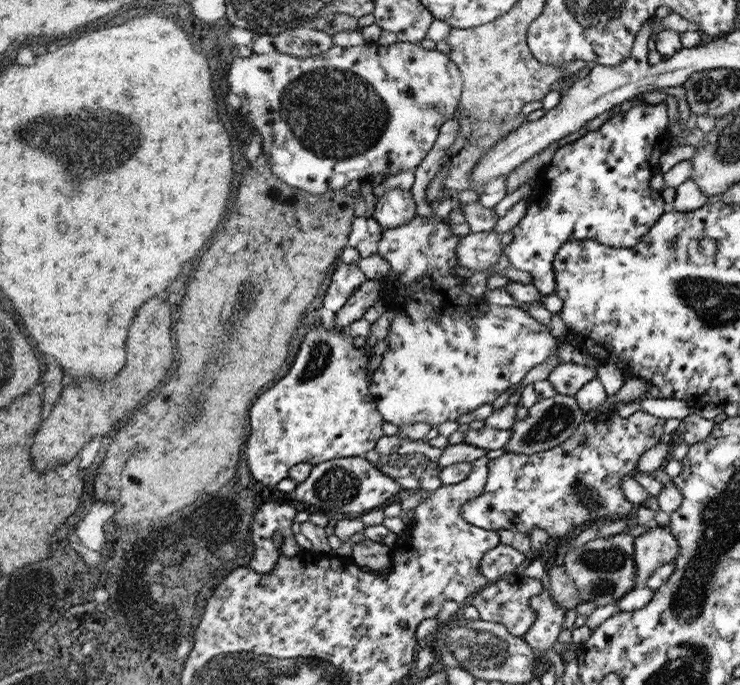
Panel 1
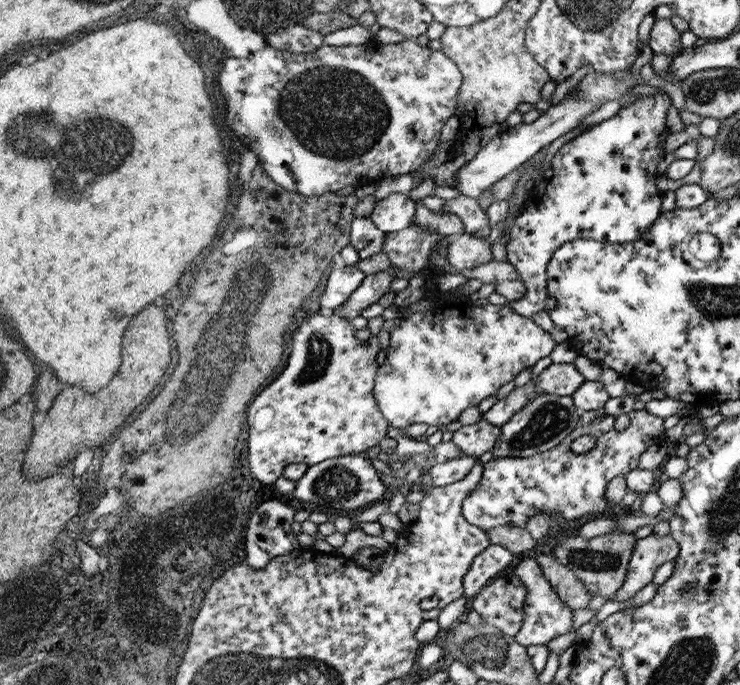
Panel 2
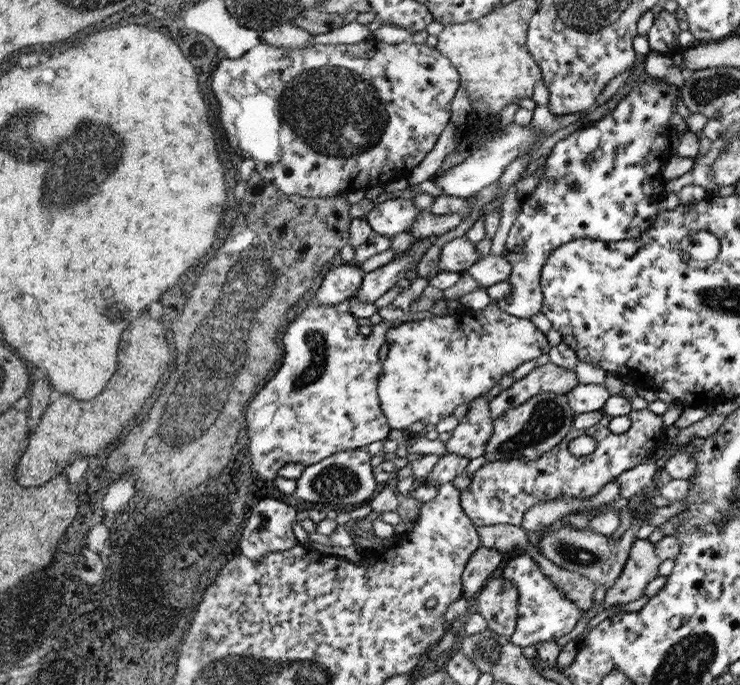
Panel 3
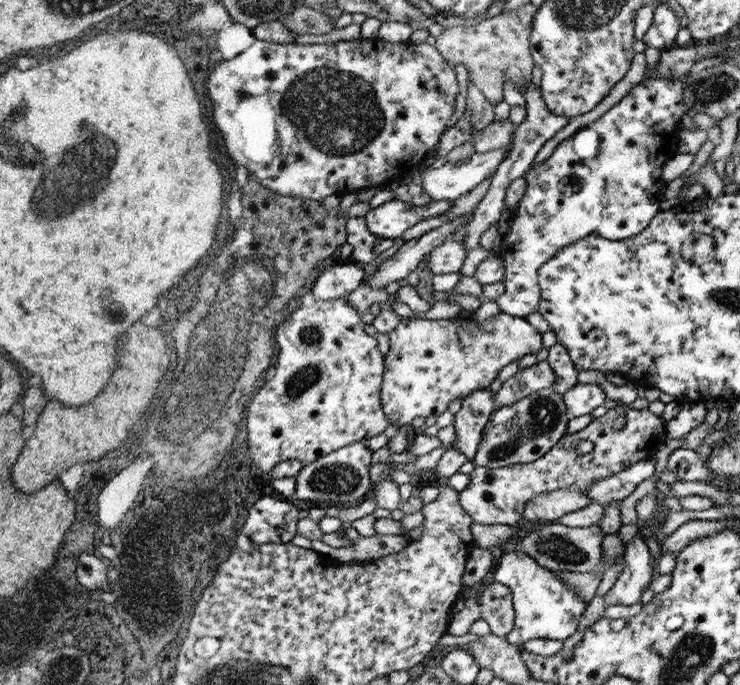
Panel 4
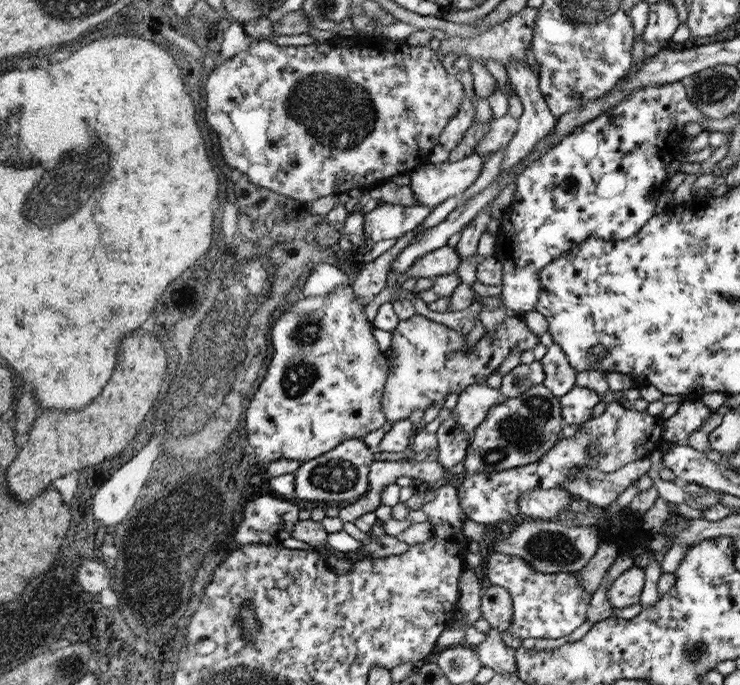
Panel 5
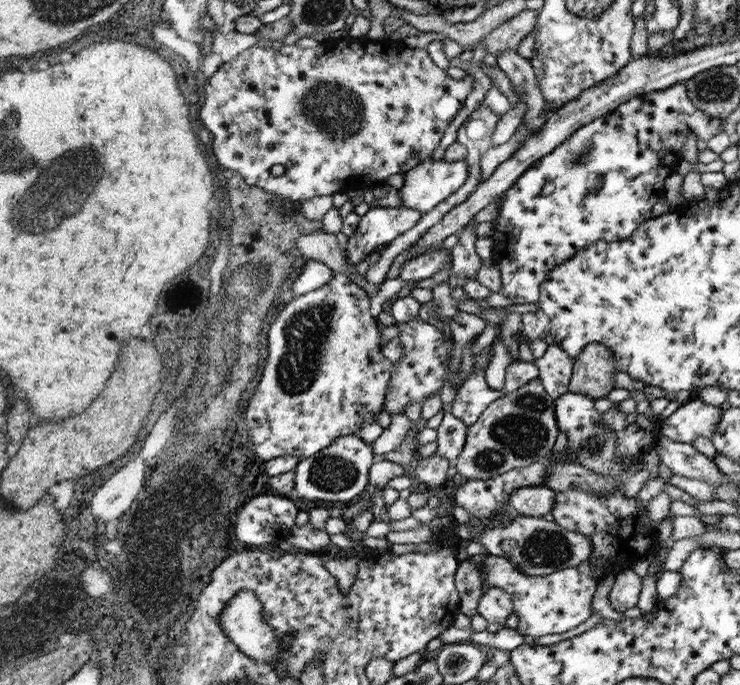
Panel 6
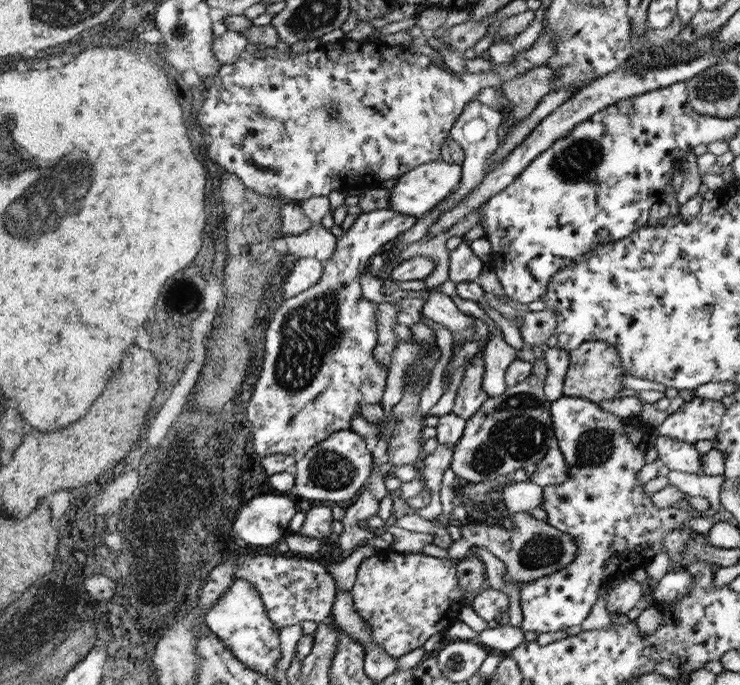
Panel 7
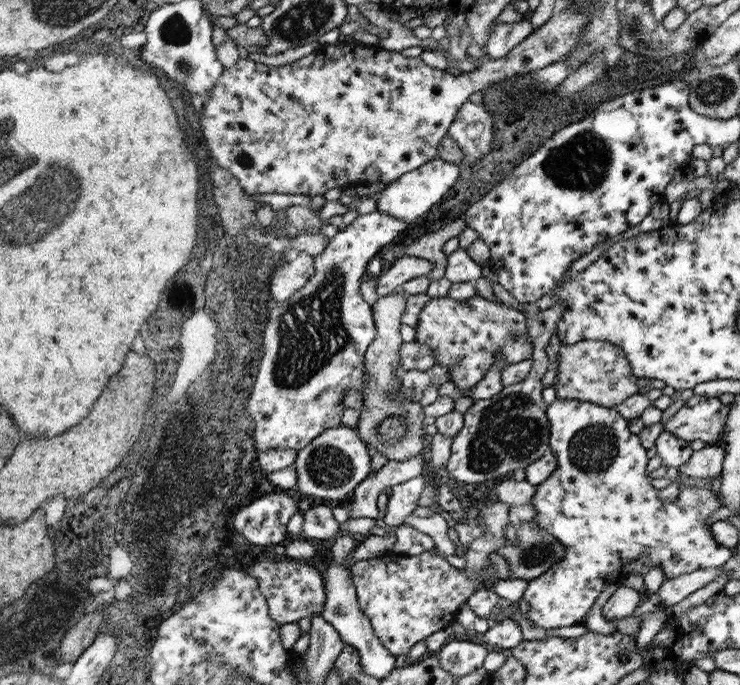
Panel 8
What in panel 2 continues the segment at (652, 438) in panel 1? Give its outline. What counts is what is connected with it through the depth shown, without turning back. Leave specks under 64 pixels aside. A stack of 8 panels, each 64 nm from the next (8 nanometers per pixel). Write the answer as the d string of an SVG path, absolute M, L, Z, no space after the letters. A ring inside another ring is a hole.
M634 411L630 413L630 425L626 430L618 431L614 427L614 416L602 416L598 423L586 425L580 424L576 427L562 442L559 442L554 448L547 451L536 453L529 457L496 457L486 462L482 466L482 478L478 482L478 488L466 496L462 503L462 512L465 519L478 528L490 530L496 526L512 526L526 529L526 522L536 514L548 514L550 518L550 533L554 529L582 520L584 516L594 516L596 518L606 515L621 516L626 513L627 507L618 508L606 499L606 486L612 482L612 478L627 474L630 470L637 468L640 456L646 452L647 448L664 443L664 419L650 415L647 411ZM588 433L594 436L594 447L591 451L582 454L574 454L570 449L570 444L580 435Z

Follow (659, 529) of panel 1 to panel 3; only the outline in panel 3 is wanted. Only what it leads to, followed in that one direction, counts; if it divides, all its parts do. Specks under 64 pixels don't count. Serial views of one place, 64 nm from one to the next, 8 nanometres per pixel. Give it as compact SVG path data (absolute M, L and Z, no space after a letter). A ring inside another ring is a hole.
M675 535L663 537L662 542L657 544L652 544L652 542L647 539L637 539L632 546L630 556L628 556L624 568L622 568L620 578L616 580L616 584L614 584L610 590L606 591L602 604L598 604L598 606L593 604L593 606L587 610L587 614L593 618L607 607L638 600L638 598L643 596L646 585L658 576L658 566L660 566L664 560L668 560L668 558L673 559L675 556L678 556L678 553L680 553L680 546Z

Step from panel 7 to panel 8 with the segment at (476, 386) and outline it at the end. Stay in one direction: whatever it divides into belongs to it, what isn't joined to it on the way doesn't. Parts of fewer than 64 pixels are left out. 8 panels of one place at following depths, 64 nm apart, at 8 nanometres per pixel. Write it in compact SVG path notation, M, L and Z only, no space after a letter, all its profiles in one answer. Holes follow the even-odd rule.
M477 295L466 301L452 298L431 298L418 316L417 339L427 344L435 354L437 363L451 367L451 379L460 396L455 400L455 411L466 412L470 399L466 392L484 378L492 363L502 359L512 365L532 358L533 345L527 342L527 316L519 310L496 305Z

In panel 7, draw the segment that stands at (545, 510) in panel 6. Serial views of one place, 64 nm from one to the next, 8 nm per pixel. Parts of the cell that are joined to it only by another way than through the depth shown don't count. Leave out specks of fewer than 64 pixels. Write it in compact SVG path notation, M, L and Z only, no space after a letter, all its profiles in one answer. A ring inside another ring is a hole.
M531 480L514 482L503 488L504 504L510 514L532 512L542 507L544 488Z

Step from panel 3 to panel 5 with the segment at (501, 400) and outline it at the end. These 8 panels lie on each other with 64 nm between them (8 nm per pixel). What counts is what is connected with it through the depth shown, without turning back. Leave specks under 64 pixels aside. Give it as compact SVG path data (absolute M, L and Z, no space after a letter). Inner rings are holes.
M534 361L531 364L520 363L507 374L503 376L502 384L499 388L502 401L516 399L530 390L544 384L546 373L544 365L540 361Z

